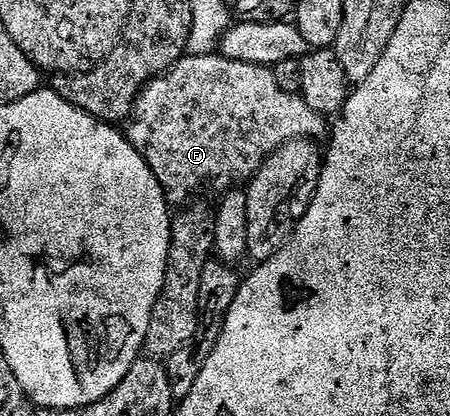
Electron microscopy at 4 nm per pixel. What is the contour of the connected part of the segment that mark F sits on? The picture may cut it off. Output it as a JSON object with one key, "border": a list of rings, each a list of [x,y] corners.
{"border":[[[221,53],[183,56],[169,71],[143,86],[135,100],[134,111],[124,133],[140,156],[152,168],[162,185],[167,203],[186,204],[201,186],[215,182],[230,188],[233,182],[245,183],[254,177],[281,146],[299,140],[318,140],[327,133],[323,115],[317,114],[302,99],[301,93],[289,94],[278,83],[268,66],[244,64],[240,60],[222,57]]]}

